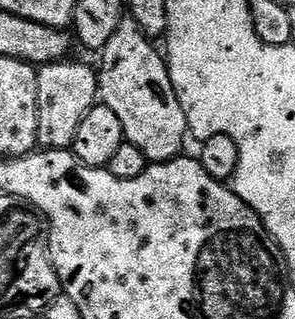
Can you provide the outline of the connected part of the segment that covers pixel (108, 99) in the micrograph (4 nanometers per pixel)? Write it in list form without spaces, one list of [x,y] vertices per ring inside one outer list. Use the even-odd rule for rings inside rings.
[[[118,32],[113,38],[114,40],[135,40],[135,44],[131,44],[131,56],[127,56],[127,44],[123,44],[123,52],[115,52],[115,56],[119,56],[119,60],[111,60],[111,52],[100,49],[100,64],[97,64],[96,73],[98,78],[98,101],[105,105],[107,109],[112,110],[113,114],[120,119],[124,141],[142,150],[150,163],[174,160],[184,151],[183,144],[187,142],[189,133],[185,110],[177,101],[176,91],[173,90],[164,55],[153,48],[145,50],[147,40],[142,33]],[[111,64],[123,64],[123,72],[115,72],[115,68],[111,68]]]

